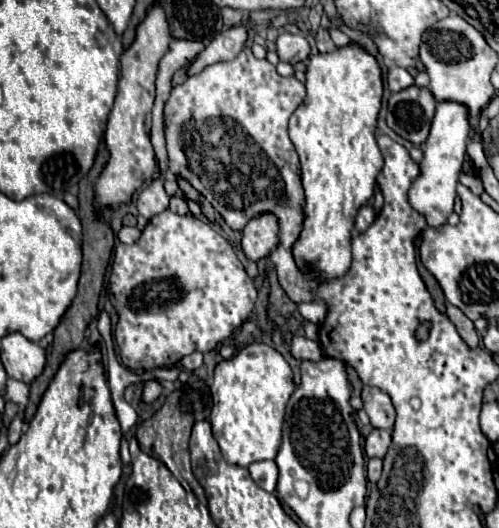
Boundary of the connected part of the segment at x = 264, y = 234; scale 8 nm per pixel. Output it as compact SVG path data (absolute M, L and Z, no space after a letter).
M261 214L243 228L241 238L241 250L247 256L247 260L261 260L269 256L269 252L277 246L277 222L273 214Z

